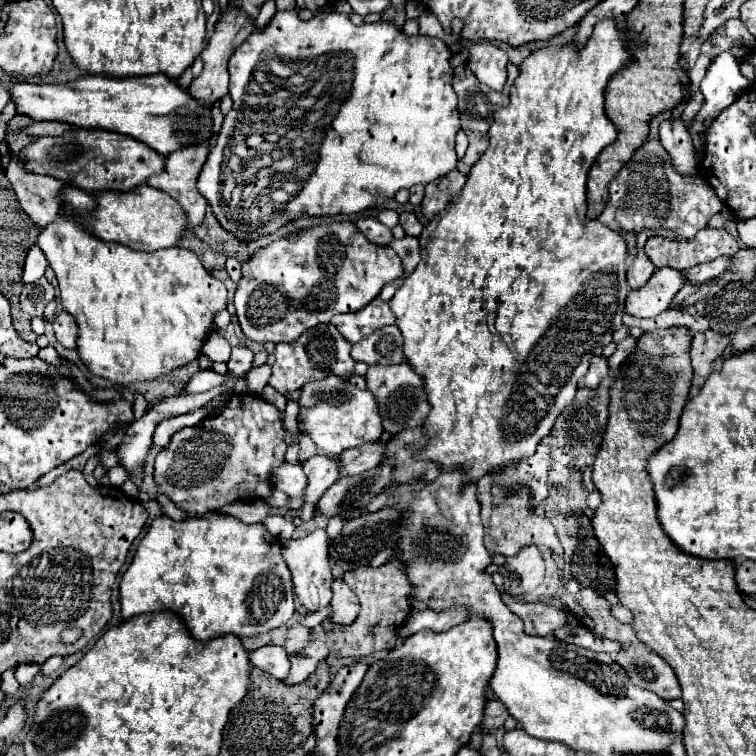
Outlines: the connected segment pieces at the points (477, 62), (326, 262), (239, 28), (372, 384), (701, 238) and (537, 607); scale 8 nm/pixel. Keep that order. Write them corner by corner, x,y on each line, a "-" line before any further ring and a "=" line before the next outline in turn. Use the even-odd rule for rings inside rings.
481,41
473,43
469,47
469,59
467,59
469,69
475,73
475,77
485,83
487,87
501,91
507,79
507,53
493,43
=
329,223
287,235
269,247
259,249
251,261
243,263
243,279
237,285
235,309
241,331
255,343
289,343
319,323
329,323
335,313
351,313
369,305
381,289
403,275
399,255
391,247
379,247
367,241
353,223
=
227,5
227,9
221,13
221,17
217,19
215,23
215,33
211,35
211,39
207,41
203,53
201,53
201,59
203,59
203,73
199,77
193,79
193,83
189,85
189,95
193,99
197,99
203,107
213,107
215,101
223,99
227,95
227,87
229,87
229,81
227,81
227,61
231,57
231,53
245,41
245,37
249,37
255,29
255,23
237,7
233,5
=
407,363
387,365
387,367
369,365
365,373
365,381
367,381
367,389
375,395
375,401
383,419
383,431
395,435
401,429
419,427
423,423
423,417
427,417
429,405
427,405
427,399
423,397
423,381
=
705,227
697,233
695,239
687,241
669,241
651,237
645,243
645,253
655,265
655,271
661,267
687,269
697,263
705,263
717,257
731,257
739,249
737,241
725,229
=
499,573
493,575
495,577
495,583
499,585
501,589
501,597
505,601
505,605
523,619
523,625
525,625
525,633
527,635
551,635
555,629
559,629
567,617
567,613
559,607
553,607
553,605
545,605
545,603
521,603
509,595
503,593
503,577

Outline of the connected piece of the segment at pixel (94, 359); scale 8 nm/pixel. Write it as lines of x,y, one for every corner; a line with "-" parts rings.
59,215
57,221
39,233
37,245
55,271
63,309
75,319
79,327
79,359
93,375
109,379
115,385
151,381
169,375
171,371
199,357
201,345
213,329
213,315
227,307
225,285
207,273
197,255
189,249
169,247
155,253
133,251
125,245
105,243
97,237
91,237
91,233
83,231
77,219
67,221
63,215

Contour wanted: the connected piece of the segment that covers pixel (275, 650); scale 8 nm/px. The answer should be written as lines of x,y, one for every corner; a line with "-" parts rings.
265,645
265,647
249,653
249,663
277,679
285,679
289,673
289,665
291,665
287,651
277,645

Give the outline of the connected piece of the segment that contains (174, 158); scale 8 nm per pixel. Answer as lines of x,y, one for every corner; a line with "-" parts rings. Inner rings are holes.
199,141
195,145
189,145
189,147
183,147
179,151
173,151
165,157
165,165
163,165
163,171
157,173
157,175
151,175
147,179
147,185
167,193
169,197
173,197
175,201
179,201
181,209
185,211
185,219
187,219
187,229
195,229
203,217
205,217
205,209
207,209
207,201
203,195
197,193
197,173
199,169
203,167
203,161
207,159
207,153
209,153
209,141

